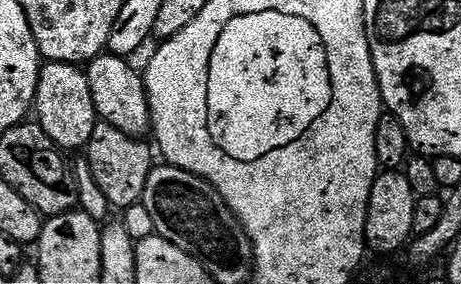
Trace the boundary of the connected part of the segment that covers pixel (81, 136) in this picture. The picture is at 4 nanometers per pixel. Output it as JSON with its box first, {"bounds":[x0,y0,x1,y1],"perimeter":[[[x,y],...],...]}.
{"bounds":[35,61,99,150],"perimeter":[[[46,61],[37,81],[35,115],[41,130],[53,141],[54,147],[77,150],[88,147],[99,124],[95,100],[91,100],[89,75],[80,65],[71,62]]]}

